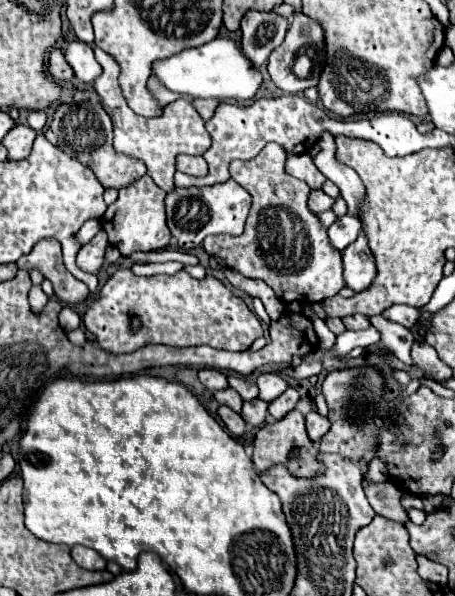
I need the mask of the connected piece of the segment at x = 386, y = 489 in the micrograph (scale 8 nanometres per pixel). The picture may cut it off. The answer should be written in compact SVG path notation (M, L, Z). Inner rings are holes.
M364 481L364 491L366 491L366 497L368 497L372 509L378 515L384 515L398 523L408 521L408 515L402 511L402 505L400 505L400 487L396 483L386 481L386 483L368 485Z

